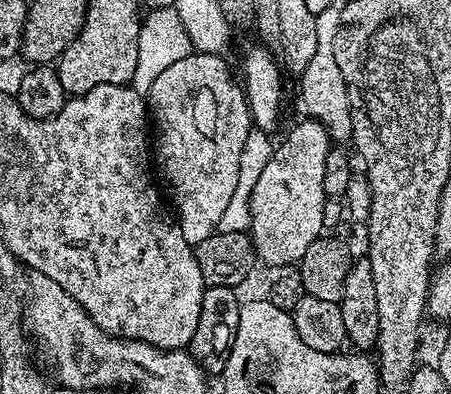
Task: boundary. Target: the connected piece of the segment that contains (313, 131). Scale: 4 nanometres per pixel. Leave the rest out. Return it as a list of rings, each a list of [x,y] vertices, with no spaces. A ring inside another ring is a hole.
[[[312,118],[304,119],[290,130],[282,144],[274,147],[267,166],[263,166],[263,174],[259,174],[253,184],[253,193],[249,195],[251,222],[248,235],[253,241],[256,259],[269,264],[270,269],[300,262],[303,254],[307,254],[307,246],[322,239],[326,231],[323,166],[327,166],[331,141],[324,124]]]

